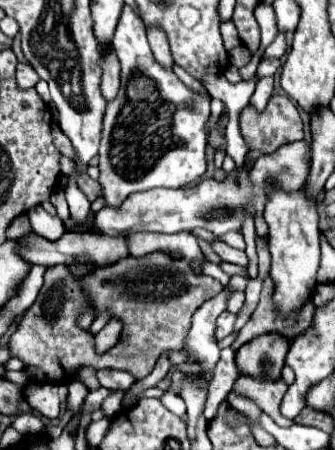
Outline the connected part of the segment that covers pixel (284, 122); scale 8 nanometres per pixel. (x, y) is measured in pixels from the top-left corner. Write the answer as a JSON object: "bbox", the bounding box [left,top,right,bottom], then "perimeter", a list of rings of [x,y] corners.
{"bbox":[241,96,303,152],"perimeter":[[[271,96],[263,112],[247,106],[241,114],[241,132],[251,150],[273,152],[289,142],[303,140],[303,122],[287,96]]]}

